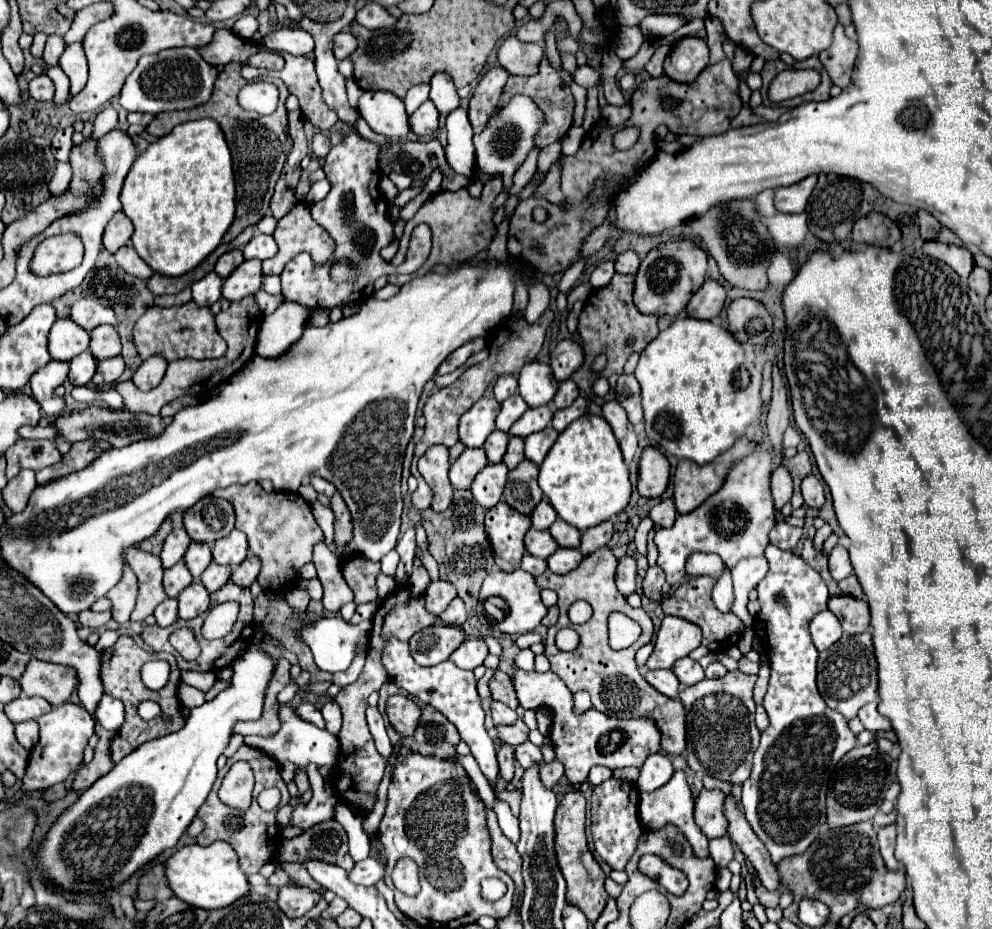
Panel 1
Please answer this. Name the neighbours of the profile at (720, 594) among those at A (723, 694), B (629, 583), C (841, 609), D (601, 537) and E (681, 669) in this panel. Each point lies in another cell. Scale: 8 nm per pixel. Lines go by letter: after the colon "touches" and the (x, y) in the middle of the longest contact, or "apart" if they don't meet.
A: apart
B: apart
C: apart
D: apart
E: apart

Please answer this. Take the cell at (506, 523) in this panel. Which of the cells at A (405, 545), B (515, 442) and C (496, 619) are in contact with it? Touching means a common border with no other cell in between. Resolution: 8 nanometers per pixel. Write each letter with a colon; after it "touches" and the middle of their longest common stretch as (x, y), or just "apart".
A: apart
B: apart
C: touches (507, 571)

